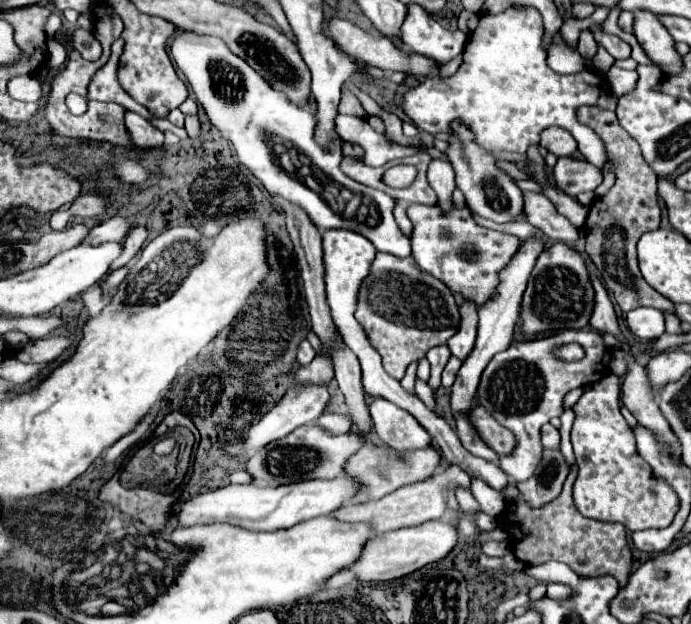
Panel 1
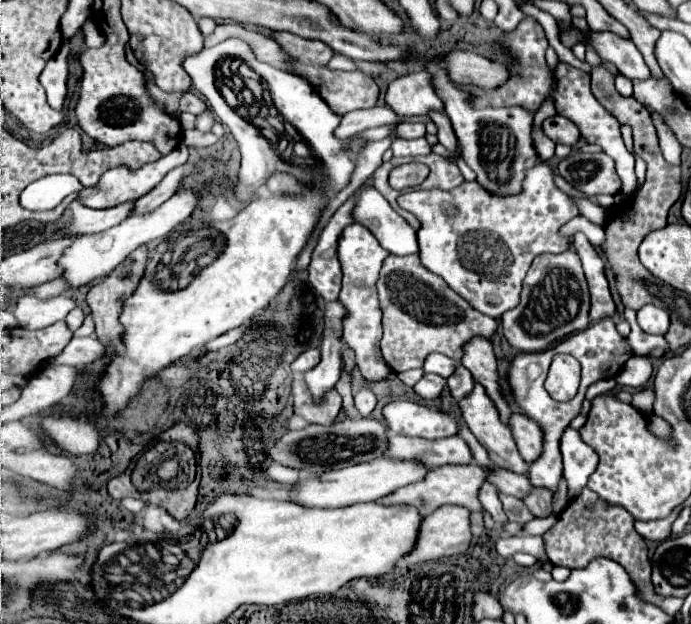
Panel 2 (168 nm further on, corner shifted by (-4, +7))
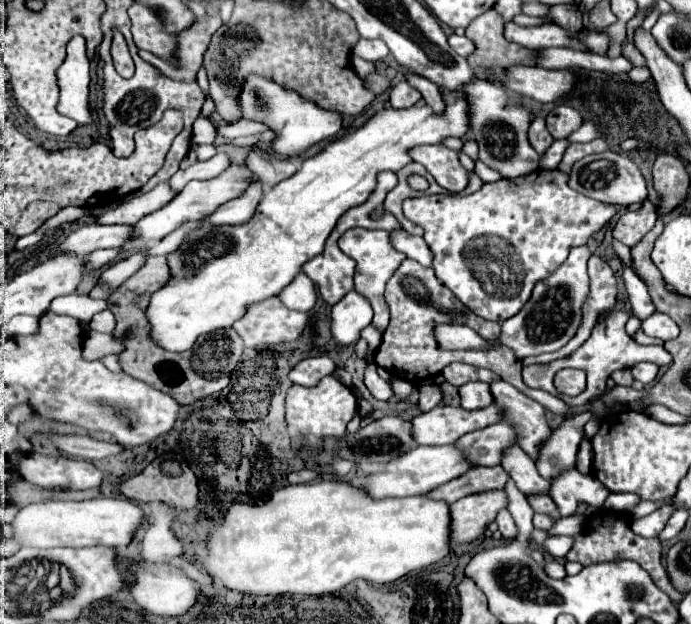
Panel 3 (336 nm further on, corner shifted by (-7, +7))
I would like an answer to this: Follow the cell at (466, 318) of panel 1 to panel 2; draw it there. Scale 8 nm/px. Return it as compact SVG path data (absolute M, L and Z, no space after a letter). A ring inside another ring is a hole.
M477 337L477 341L471 341L471 345L465 347L465 357L461 359L461 363L471 371L473 379L485 387L485 393L491 397L491 401L495 403L499 411L501 423L509 425L513 411L507 399L503 397L503 391L499 385L497 359L495 359L495 353L489 341L481 341L481 337Z

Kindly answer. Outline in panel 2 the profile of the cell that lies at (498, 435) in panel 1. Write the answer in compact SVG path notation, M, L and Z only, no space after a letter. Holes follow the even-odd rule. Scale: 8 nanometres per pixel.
M515 413L511 431L513 431L513 437L515 437L515 443L519 447L521 457L527 463L537 461L539 455L543 453L543 429L541 429L541 425L527 415Z

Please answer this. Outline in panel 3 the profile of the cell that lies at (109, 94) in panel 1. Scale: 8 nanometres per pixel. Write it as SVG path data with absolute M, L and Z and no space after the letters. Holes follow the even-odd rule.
M216 15L216 17L196 19L190 29L180 33L180 37L178 37L178 61L180 61L180 67L172 67L170 63L148 51L139 50L139 55L172 81L194 82L196 73L198 73L198 69L202 65L202 57L204 57L204 53L206 53L206 49L210 45L210 37L214 35L214 31L220 25L222 25L222 21Z

